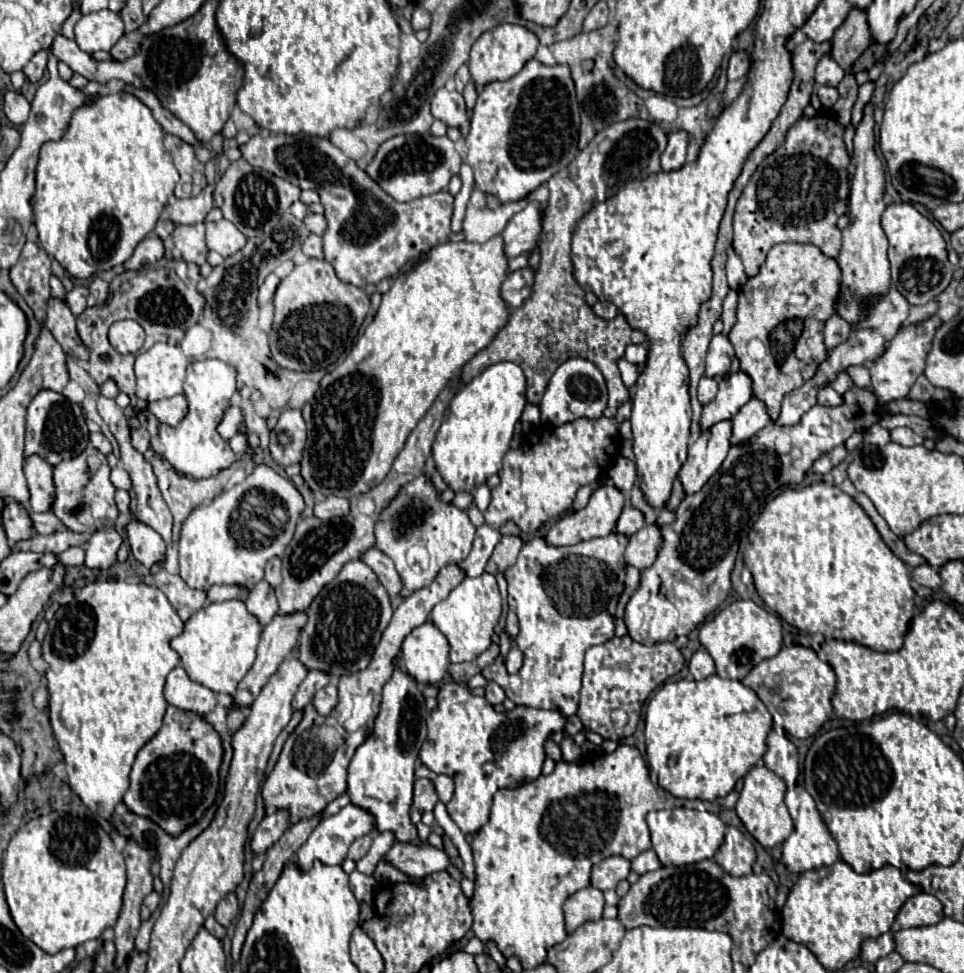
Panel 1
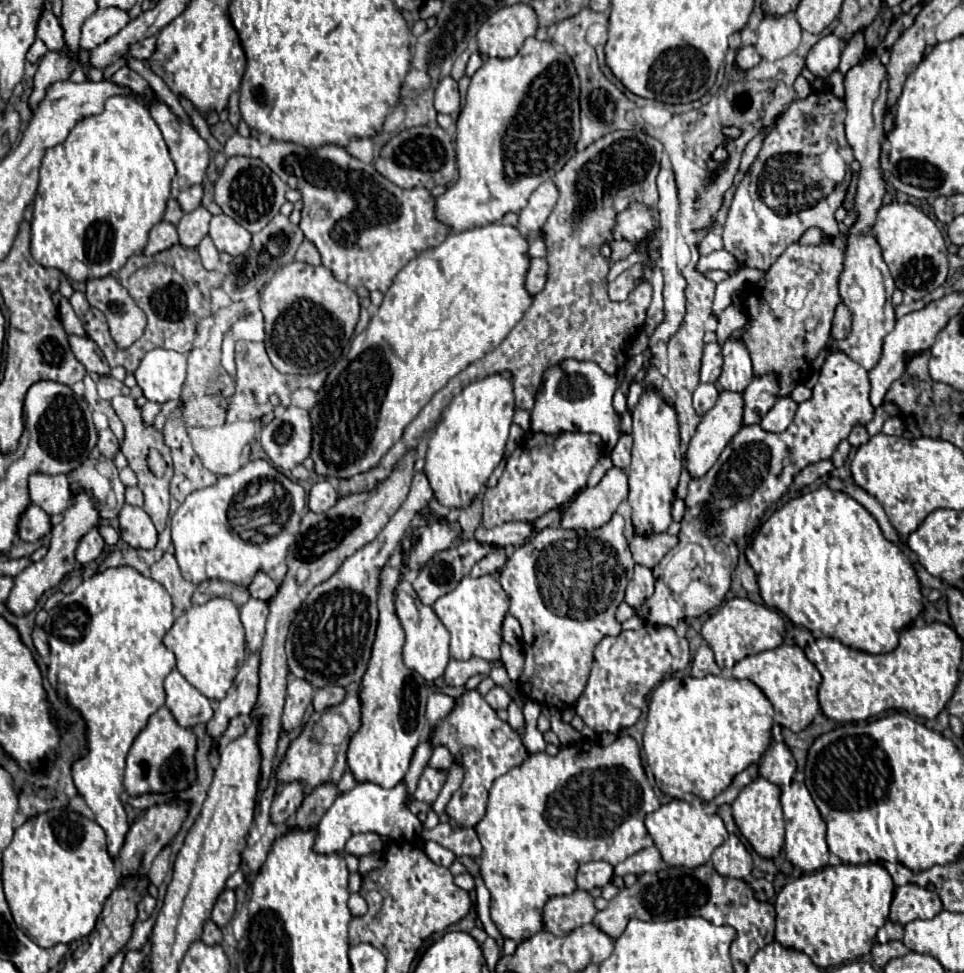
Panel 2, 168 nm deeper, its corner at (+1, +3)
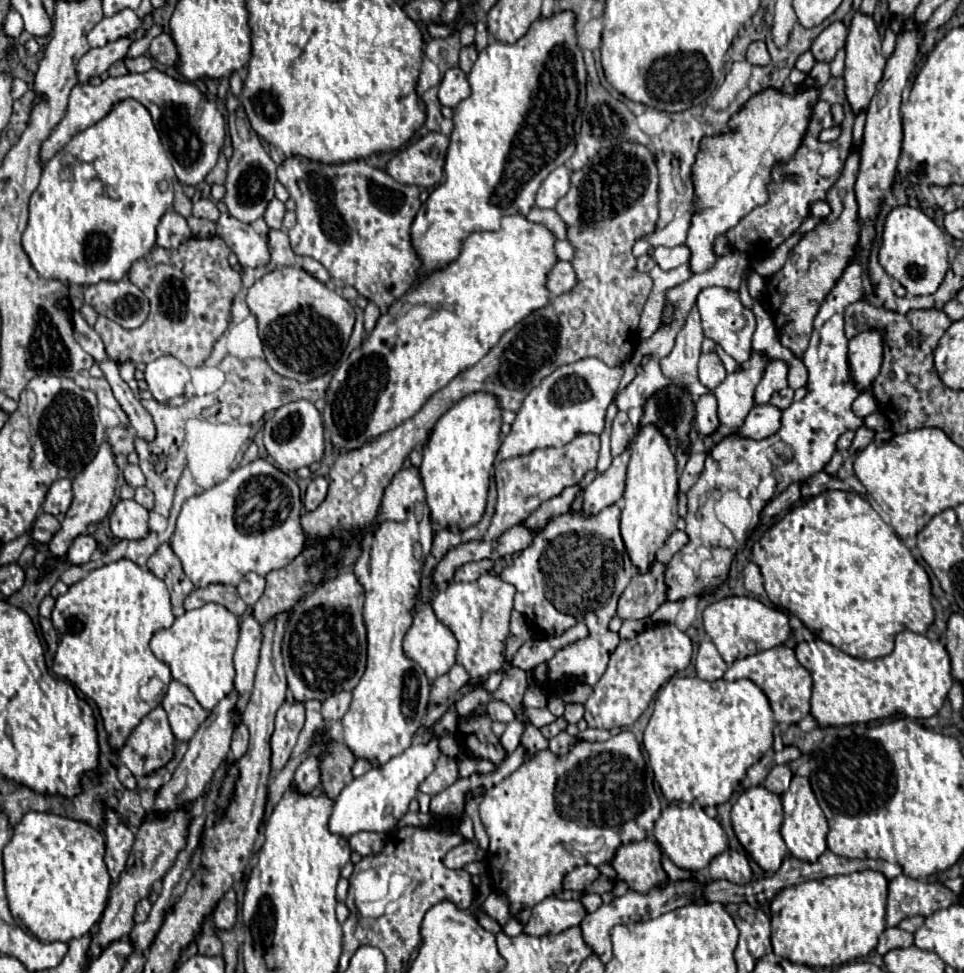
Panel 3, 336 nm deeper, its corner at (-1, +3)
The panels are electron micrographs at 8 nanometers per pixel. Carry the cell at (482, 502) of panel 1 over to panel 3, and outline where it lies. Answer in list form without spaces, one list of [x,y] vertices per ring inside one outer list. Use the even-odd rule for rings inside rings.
[[[583,358],[579,362],[557,368],[553,374],[541,380],[537,388],[523,400],[517,416],[511,424],[511,432],[501,438],[497,462],[531,454],[537,448],[563,448],[579,434],[601,434],[605,426],[605,412],[611,404],[623,368],[609,368],[597,358]]]

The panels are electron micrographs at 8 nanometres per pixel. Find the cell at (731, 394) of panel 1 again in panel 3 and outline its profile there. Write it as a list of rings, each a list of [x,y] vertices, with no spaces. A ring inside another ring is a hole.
[[[705,288],[697,296],[697,310],[701,314],[701,326],[707,338],[715,340],[737,364],[743,364],[749,360],[751,354],[751,336],[755,332],[755,314],[741,304],[739,292],[729,288]]]

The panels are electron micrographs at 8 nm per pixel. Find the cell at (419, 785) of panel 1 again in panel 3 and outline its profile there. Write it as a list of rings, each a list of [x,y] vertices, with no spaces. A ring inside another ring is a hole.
[[[441,756],[435,764],[435,770],[427,776],[427,780],[423,780],[419,790],[429,796],[435,796],[435,794],[443,792],[445,788],[449,788],[457,778],[459,778],[457,760],[449,758],[449,756]]]

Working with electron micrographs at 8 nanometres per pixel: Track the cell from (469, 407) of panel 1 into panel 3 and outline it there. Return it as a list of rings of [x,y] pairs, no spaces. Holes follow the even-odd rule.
[[[485,392],[465,396],[437,420],[429,442],[423,448],[423,462],[419,466],[431,522],[445,528],[467,530],[483,518],[489,494],[489,476],[501,444],[499,432],[501,408],[497,406],[497,400]]]

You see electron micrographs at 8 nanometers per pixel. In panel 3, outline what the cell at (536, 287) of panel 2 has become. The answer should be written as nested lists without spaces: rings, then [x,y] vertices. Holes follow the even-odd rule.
[[[557,262],[555,268],[551,270],[549,274],[549,280],[547,280],[547,288],[551,290],[553,296],[559,296],[563,292],[569,292],[571,288],[575,288],[577,284],[577,276],[575,276],[575,270],[571,266],[571,262]]]

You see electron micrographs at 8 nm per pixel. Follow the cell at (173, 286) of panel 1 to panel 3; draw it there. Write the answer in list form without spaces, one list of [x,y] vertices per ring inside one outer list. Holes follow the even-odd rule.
[[[219,236],[192,237],[175,250],[156,246],[147,258],[137,260],[131,266],[129,278],[149,296],[151,312],[135,330],[119,328],[105,316],[97,318],[95,332],[101,336],[109,358],[147,364],[159,356],[173,356],[187,368],[201,366],[229,326],[231,302],[241,290],[241,276],[227,262],[229,252],[229,246]]]

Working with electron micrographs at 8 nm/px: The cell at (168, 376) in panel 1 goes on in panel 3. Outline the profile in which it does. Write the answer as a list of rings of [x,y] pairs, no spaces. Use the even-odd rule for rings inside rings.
[[[161,356],[147,364],[145,380],[153,398],[157,402],[167,402],[183,394],[185,384],[189,382],[189,370],[177,358]]]

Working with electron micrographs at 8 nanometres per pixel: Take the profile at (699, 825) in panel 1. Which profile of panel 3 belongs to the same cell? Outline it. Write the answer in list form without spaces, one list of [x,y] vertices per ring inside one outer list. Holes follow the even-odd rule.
[[[667,806],[655,822],[655,840],[673,864],[691,872],[707,868],[709,862],[727,848],[725,830],[719,826],[715,818],[709,818],[699,806]]]

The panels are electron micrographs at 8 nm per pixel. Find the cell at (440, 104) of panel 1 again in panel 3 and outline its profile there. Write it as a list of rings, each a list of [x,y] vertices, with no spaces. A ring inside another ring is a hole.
[[[459,66],[449,68],[445,72],[441,84],[439,84],[439,100],[441,100],[441,104],[449,106],[449,108],[455,108],[469,94],[471,94],[471,88],[469,88],[469,82],[467,82],[467,74]]]

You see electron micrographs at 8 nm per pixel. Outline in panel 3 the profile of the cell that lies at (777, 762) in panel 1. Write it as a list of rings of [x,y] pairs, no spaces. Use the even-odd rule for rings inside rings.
[[[779,764],[779,766],[775,766],[775,768],[767,774],[763,786],[765,786],[769,792],[781,796],[783,792],[787,792],[789,782],[791,782],[791,776],[793,776],[793,774],[791,774],[789,766],[787,766],[787,764]]]

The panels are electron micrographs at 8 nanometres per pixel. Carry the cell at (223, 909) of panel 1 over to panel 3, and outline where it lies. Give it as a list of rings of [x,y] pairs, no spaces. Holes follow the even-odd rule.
[[[229,890],[217,904],[213,912],[213,924],[219,930],[231,930],[237,920],[237,904],[235,904],[235,892]]]

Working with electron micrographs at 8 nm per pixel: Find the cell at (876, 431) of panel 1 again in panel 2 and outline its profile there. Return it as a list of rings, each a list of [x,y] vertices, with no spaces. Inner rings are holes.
[[[857,426],[857,428],[851,430],[851,434],[849,434],[847,440],[851,442],[851,446],[861,446],[861,444],[865,444],[869,438],[871,438],[871,436],[869,436],[867,428],[865,428],[865,426]]]

